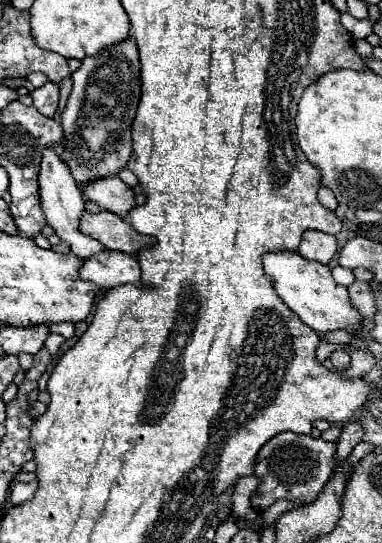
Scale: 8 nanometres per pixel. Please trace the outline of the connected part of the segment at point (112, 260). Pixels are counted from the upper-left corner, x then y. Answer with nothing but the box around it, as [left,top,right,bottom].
[80,252,142,290]

